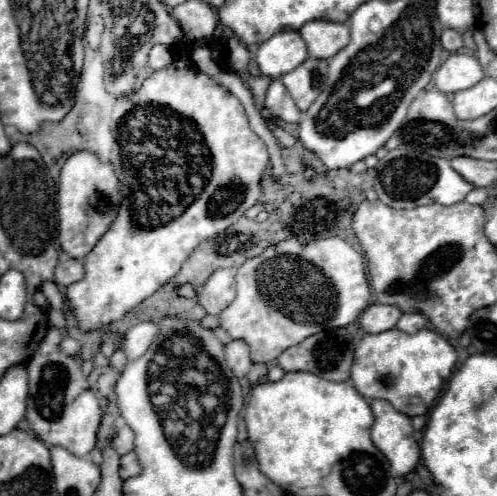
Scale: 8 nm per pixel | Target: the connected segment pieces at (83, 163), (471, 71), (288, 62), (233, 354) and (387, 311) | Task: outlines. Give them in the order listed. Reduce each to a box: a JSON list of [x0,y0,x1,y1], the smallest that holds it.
[[59,152,121,260],[433,52,481,94],[255,32,307,78],[225,340,253,378],[359,304,401,334]]

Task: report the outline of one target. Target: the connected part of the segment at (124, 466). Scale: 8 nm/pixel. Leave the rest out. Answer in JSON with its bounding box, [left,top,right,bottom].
[119,452,141,480]

